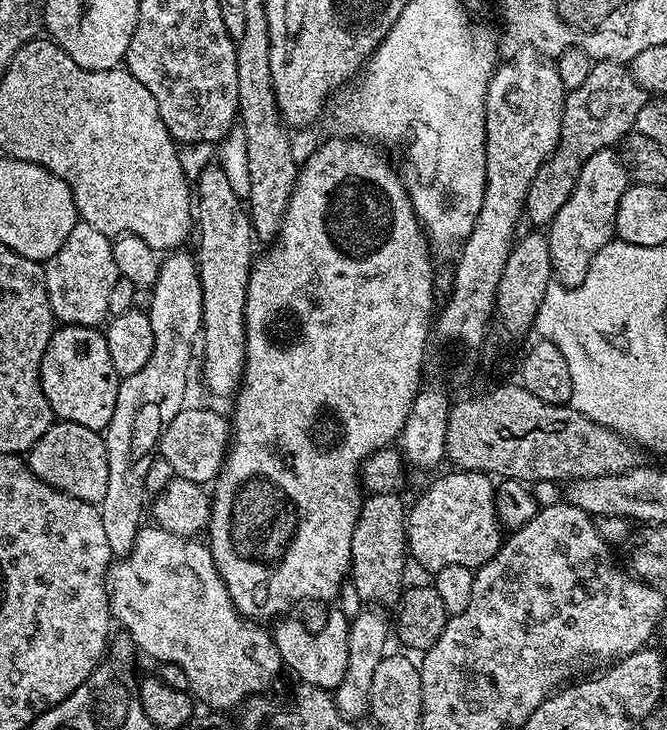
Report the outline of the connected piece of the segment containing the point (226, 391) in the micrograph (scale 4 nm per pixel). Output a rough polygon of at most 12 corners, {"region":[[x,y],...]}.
{"region":[[218,166],[194,180],[204,380],[244,379],[252,217]]}

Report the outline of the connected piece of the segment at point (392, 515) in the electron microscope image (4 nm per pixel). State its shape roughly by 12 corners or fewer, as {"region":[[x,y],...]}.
{"region":[[397,493],[363,501],[350,588],[395,605],[409,563],[408,513]]}

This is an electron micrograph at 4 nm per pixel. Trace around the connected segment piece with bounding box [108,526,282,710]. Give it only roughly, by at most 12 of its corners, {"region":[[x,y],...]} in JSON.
{"region":[[141,527],[113,621],[209,709],[282,672],[207,543]]}

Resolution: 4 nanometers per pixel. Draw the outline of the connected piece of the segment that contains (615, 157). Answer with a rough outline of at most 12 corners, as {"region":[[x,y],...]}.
{"region":[[619,151],[586,158],[546,228],[565,285],[583,282],[616,236],[628,169]]}

